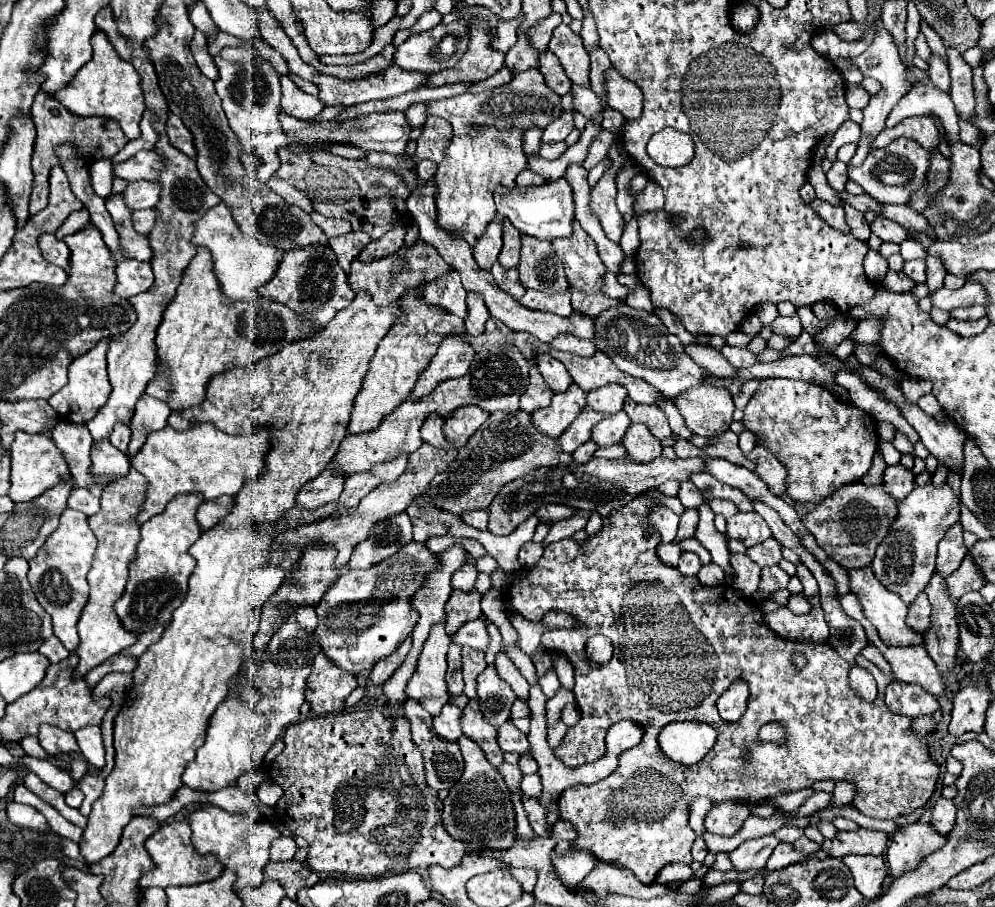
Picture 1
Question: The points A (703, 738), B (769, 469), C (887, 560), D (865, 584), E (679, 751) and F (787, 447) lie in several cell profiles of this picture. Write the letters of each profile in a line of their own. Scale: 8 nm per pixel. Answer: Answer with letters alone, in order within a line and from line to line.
A E
B
C
D
F

